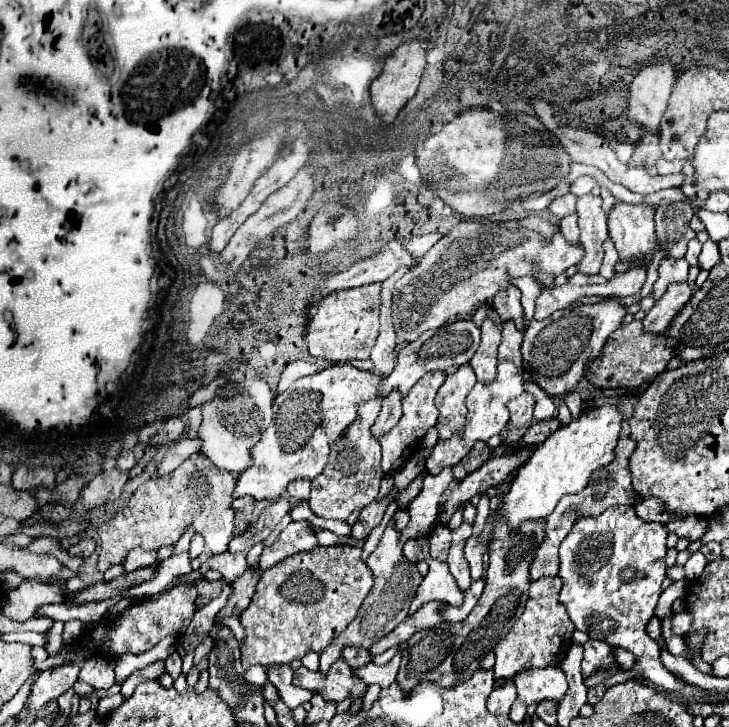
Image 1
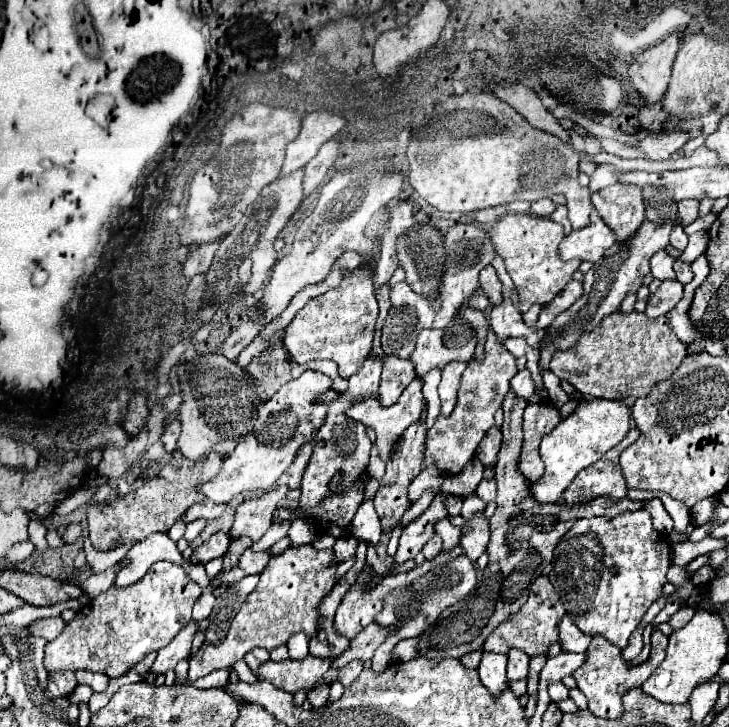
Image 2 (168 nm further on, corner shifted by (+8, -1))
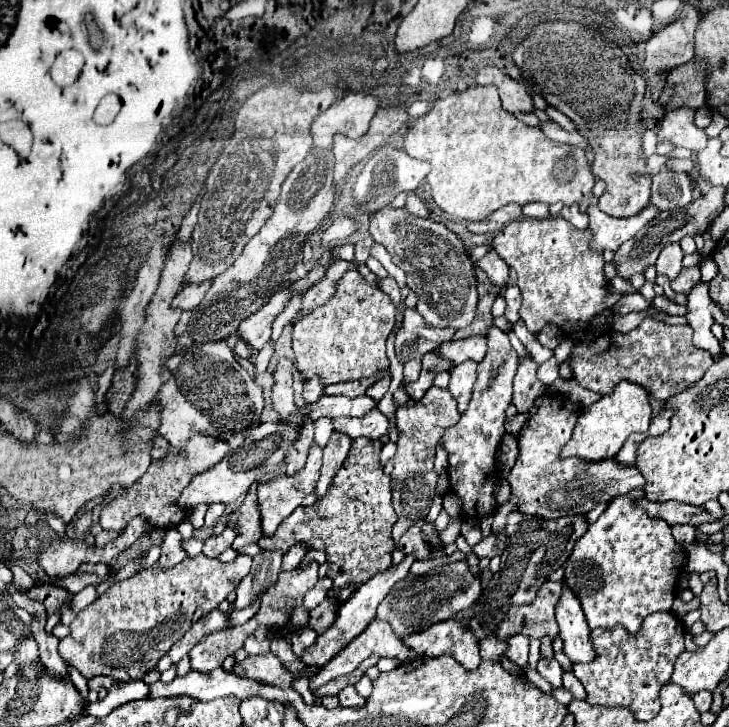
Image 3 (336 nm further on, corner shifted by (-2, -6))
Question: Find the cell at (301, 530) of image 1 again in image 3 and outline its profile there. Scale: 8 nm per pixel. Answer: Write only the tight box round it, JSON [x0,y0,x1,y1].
[59,555,251,681]

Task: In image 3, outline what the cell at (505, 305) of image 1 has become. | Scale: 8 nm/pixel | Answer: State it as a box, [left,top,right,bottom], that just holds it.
[477,249,509,287]

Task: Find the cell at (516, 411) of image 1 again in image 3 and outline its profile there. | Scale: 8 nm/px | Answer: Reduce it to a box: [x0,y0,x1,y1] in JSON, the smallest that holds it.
[537,359,559,387]

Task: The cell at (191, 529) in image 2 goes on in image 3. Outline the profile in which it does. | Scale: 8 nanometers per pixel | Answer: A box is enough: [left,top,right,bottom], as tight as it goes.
[205,503,225,527]

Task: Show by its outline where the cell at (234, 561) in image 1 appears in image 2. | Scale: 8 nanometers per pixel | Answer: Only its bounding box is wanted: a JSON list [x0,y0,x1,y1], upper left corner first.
[191,532,229,564]

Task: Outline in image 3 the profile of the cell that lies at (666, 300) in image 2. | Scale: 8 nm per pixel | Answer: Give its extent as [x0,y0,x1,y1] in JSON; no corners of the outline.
[671,267,701,295]

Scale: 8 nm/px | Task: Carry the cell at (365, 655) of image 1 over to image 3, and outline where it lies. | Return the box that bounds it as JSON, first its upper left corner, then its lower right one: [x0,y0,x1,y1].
[309,597,343,635]

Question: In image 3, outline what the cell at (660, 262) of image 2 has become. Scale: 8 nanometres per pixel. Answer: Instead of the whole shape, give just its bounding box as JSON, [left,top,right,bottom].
[655,243,683,279]

